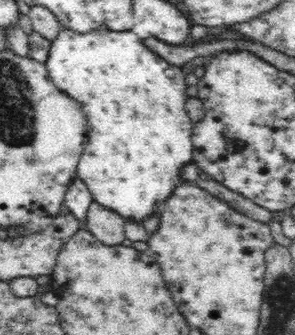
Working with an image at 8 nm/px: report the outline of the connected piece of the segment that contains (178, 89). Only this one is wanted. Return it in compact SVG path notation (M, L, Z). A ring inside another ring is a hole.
M98 26L96 30L90 30L86 34L78 34L72 29L61 28L60 33L56 36L56 40L52 40L48 60L45 62L48 69L50 80L56 84L56 88L60 88L62 92L66 92L68 96L76 98L82 108L84 108L84 114L86 114L86 120L88 120L88 146L80 158L80 164L77 165L78 179L84 181L84 185L87 186L88 191L92 194L93 200L97 204L106 207L106 209L112 210L120 217L132 218L133 220L144 221L149 216L160 212L162 204L174 193L182 181L185 180L185 173L193 161L194 145L192 142L193 135L193 123L190 121L184 104L188 97L186 97L186 80L185 74L178 66L172 66L168 64L164 58L150 52L148 47L144 45L143 39L140 38L133 30L126 32L118 32L114 30L108 30L105 26Z

